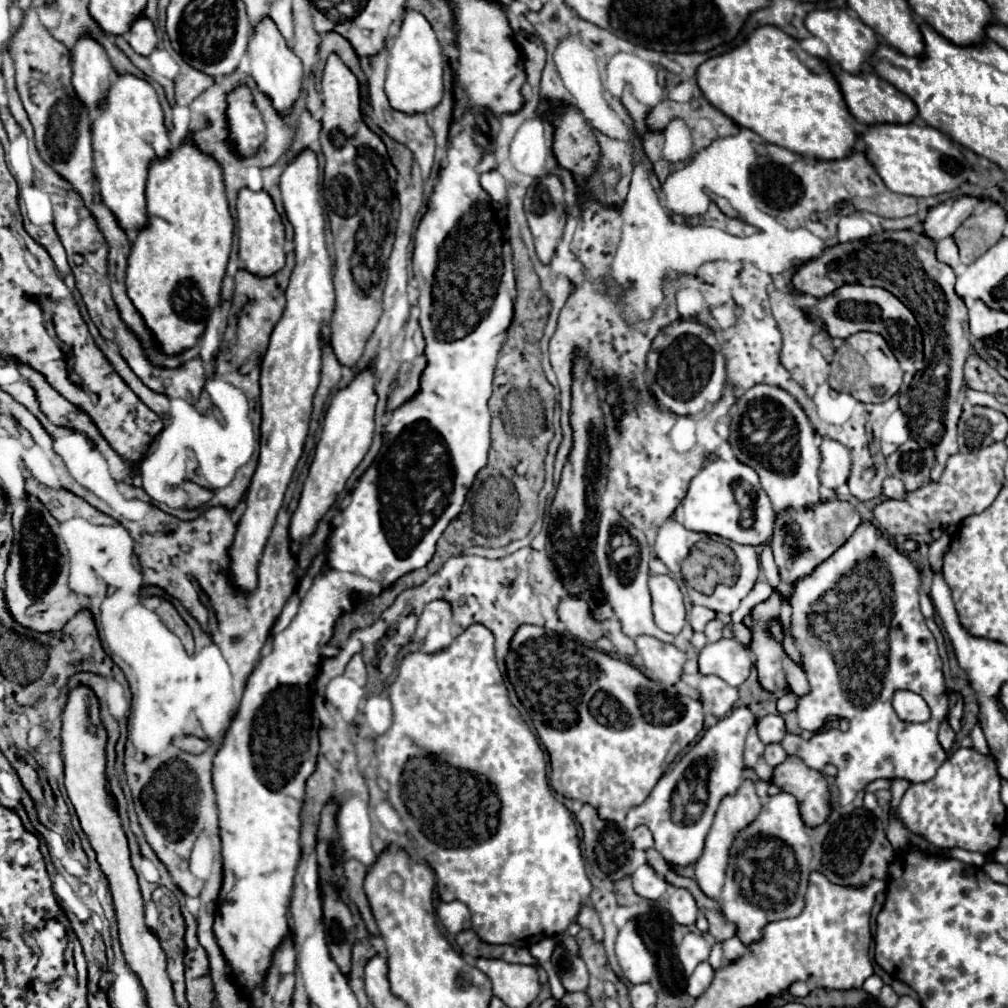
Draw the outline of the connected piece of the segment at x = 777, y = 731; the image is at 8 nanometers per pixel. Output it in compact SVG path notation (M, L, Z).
M767 715L767 717L759 719L757 721L757 731L759 731L759 739L765 745L779 743L785 737L785 733L787 733L781 715Z

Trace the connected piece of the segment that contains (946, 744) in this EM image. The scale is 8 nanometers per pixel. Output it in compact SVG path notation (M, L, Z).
M943 721L943 723L941 723L941 729L939 729L939 743L941 743L941 747L943 747L947 753L953 749L955 733L953 733L953 729L949 727L949 723L947 723L947 721Z

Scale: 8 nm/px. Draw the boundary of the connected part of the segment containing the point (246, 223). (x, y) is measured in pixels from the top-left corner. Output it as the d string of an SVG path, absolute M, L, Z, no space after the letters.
M241 189L237 197L237 227L239 227L239 259L243 261L245 269L257 277L271 277L285 265L285 231L271 197L265 191L249 191Z

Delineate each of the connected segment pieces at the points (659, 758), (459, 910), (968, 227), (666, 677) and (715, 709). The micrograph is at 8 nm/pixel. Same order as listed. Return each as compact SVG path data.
M521 625L509 645L507 679L549 753L551 787L563 797L589 803L601 819L619 823L631 807L647 799L675 755L699 735L703 729L703 707L685 695L665 695L655 681L647 679L631 663L567 637L545 627Z
M461 901L441 903L437 907L437 917L441 919L441 923L445 925L445 929L451 935L457 935L465 929L471 929L471 913L469 913L467 905L461 903Z
M985 203L981 211L983 213L973 213L969 219L965 219L963 225L953 233L961 261L965 265L979 259L1003 237L1007 223L1003 207L997 203Z
M641 635L635 639L639 655L643 657L645 667L655 675L659 683L665 685L675 685L681 677L681 669L685 663L685 653L677 649L675 645L665 645L663 641L651 637L651 635Z
M703 675L701 683L699 683L699 693L701 693L701 701L711 705L711 713L721 719L725 717L735 701L739 699L739 693L735 687L723 683L723 679L715 677L715 675Z

